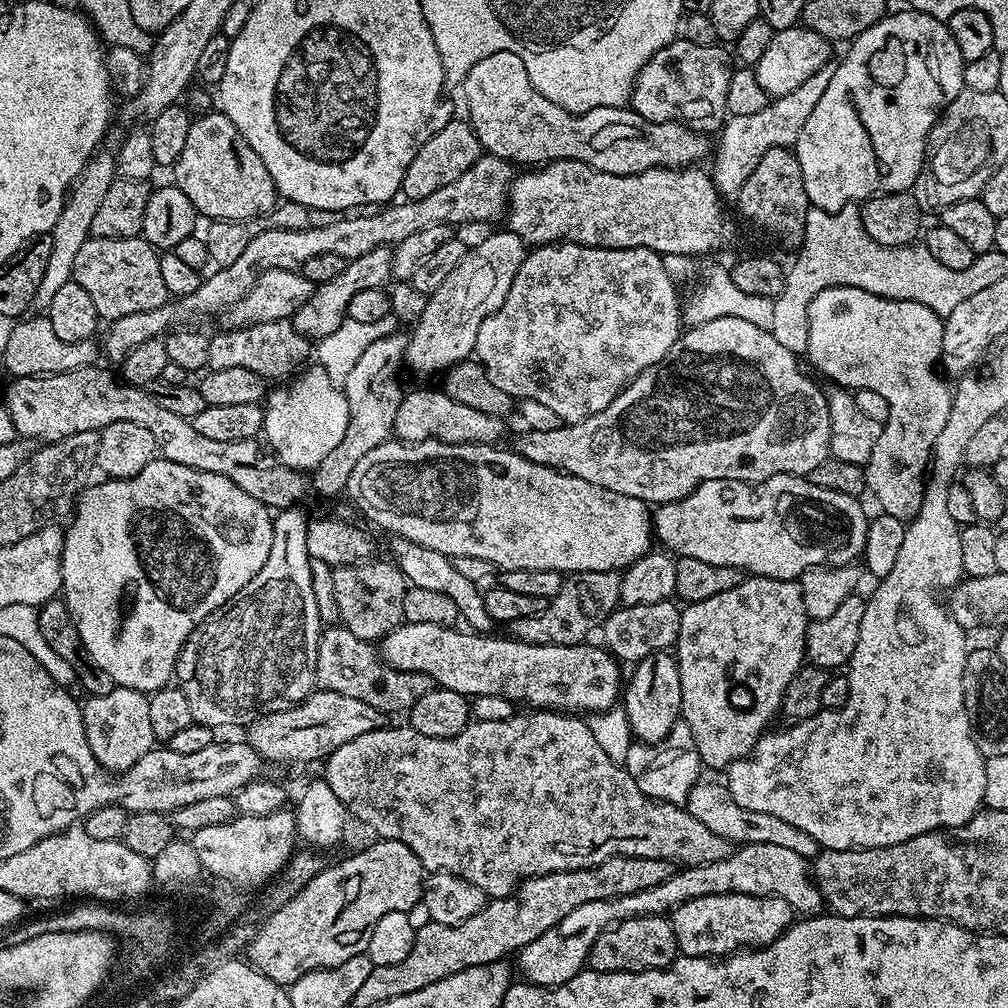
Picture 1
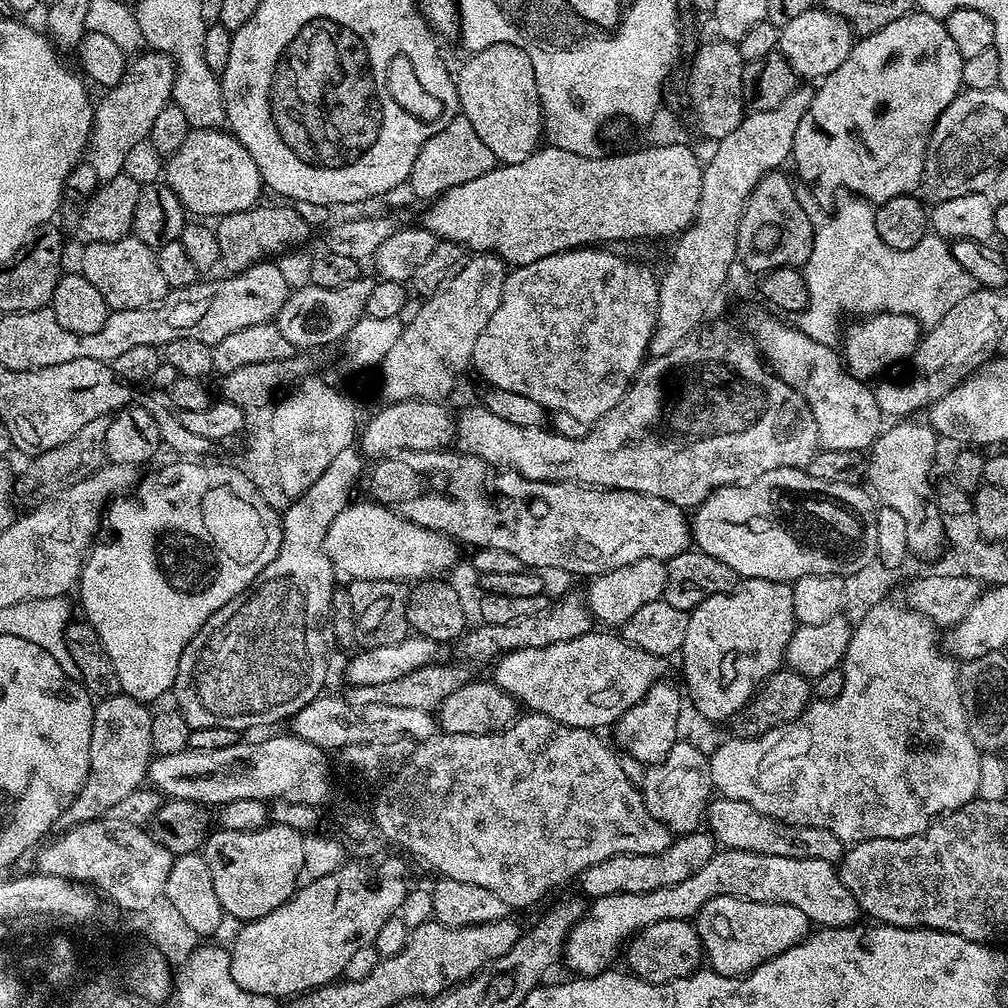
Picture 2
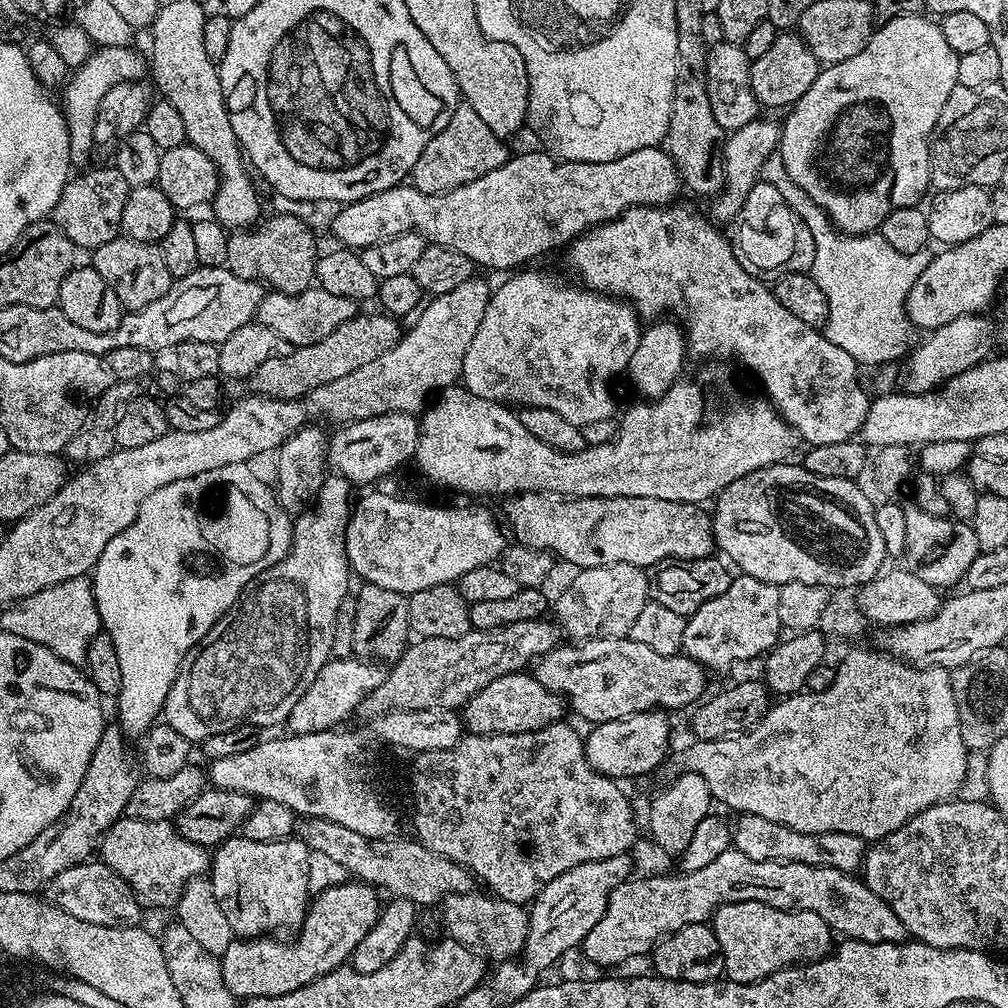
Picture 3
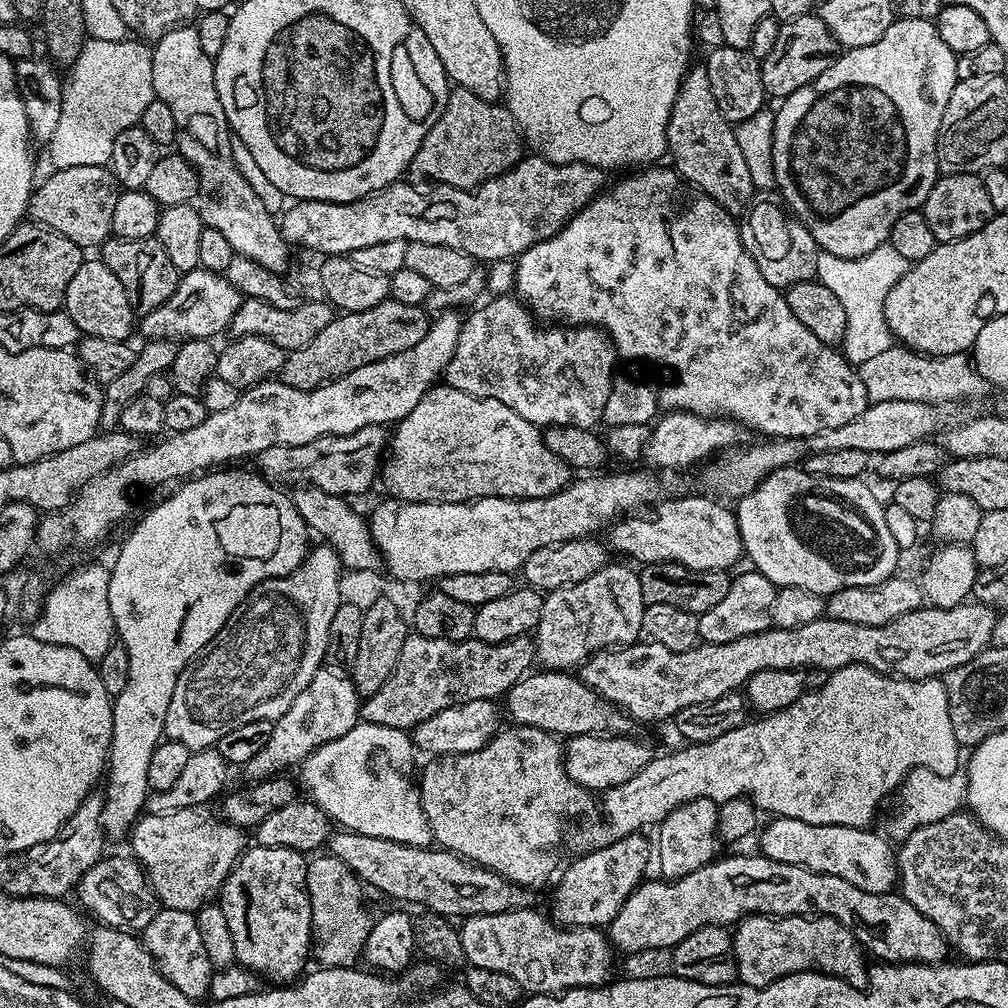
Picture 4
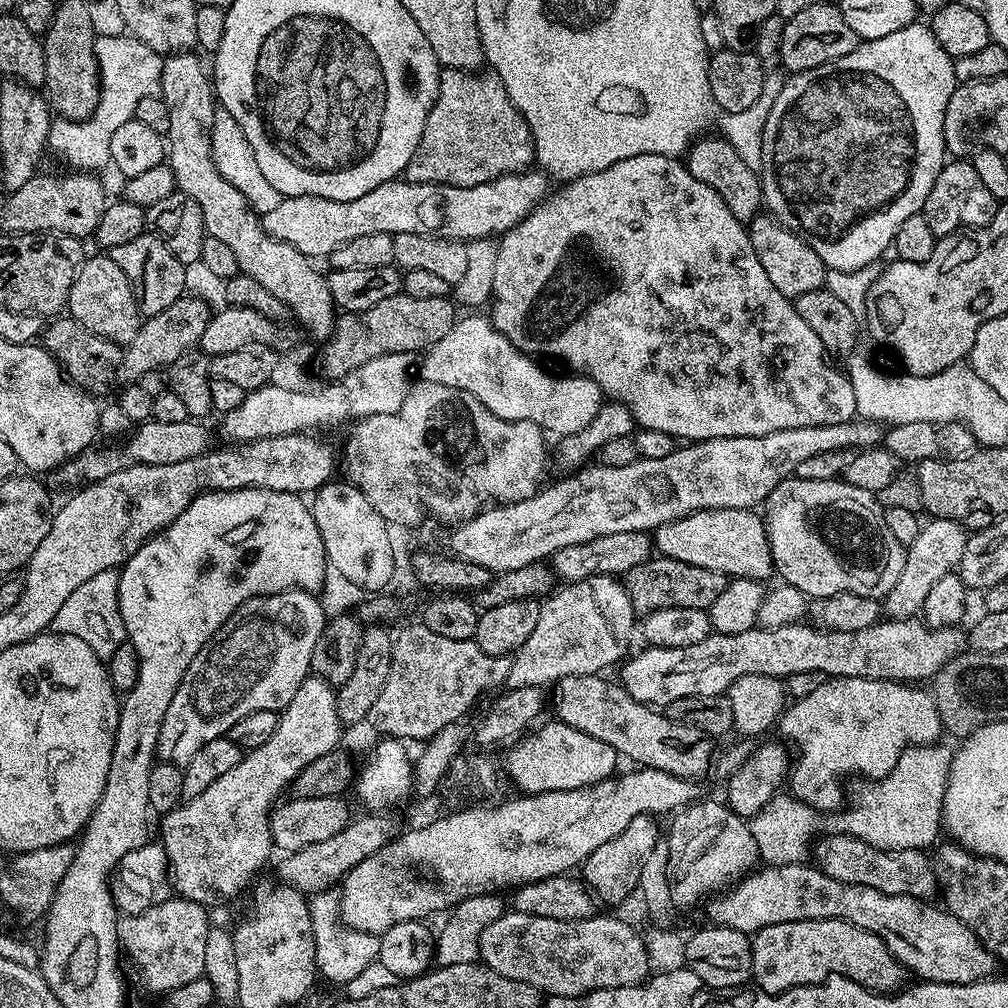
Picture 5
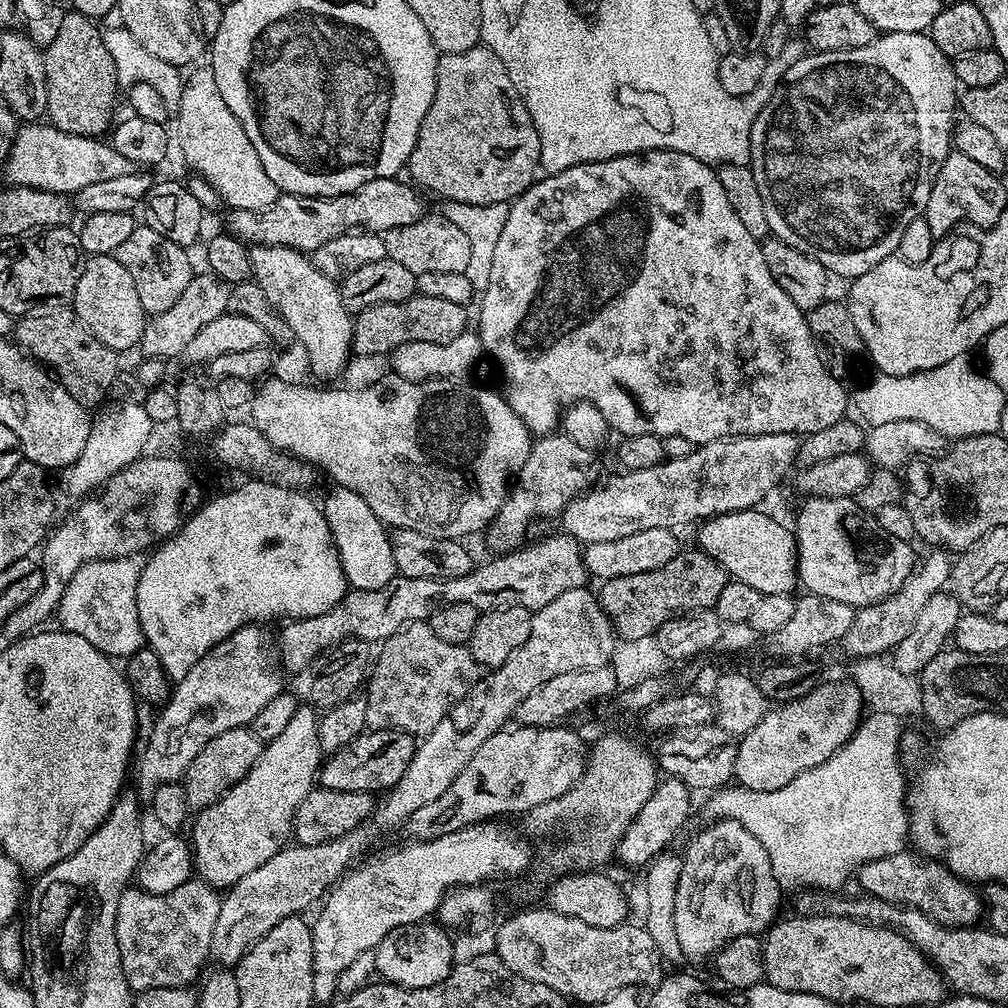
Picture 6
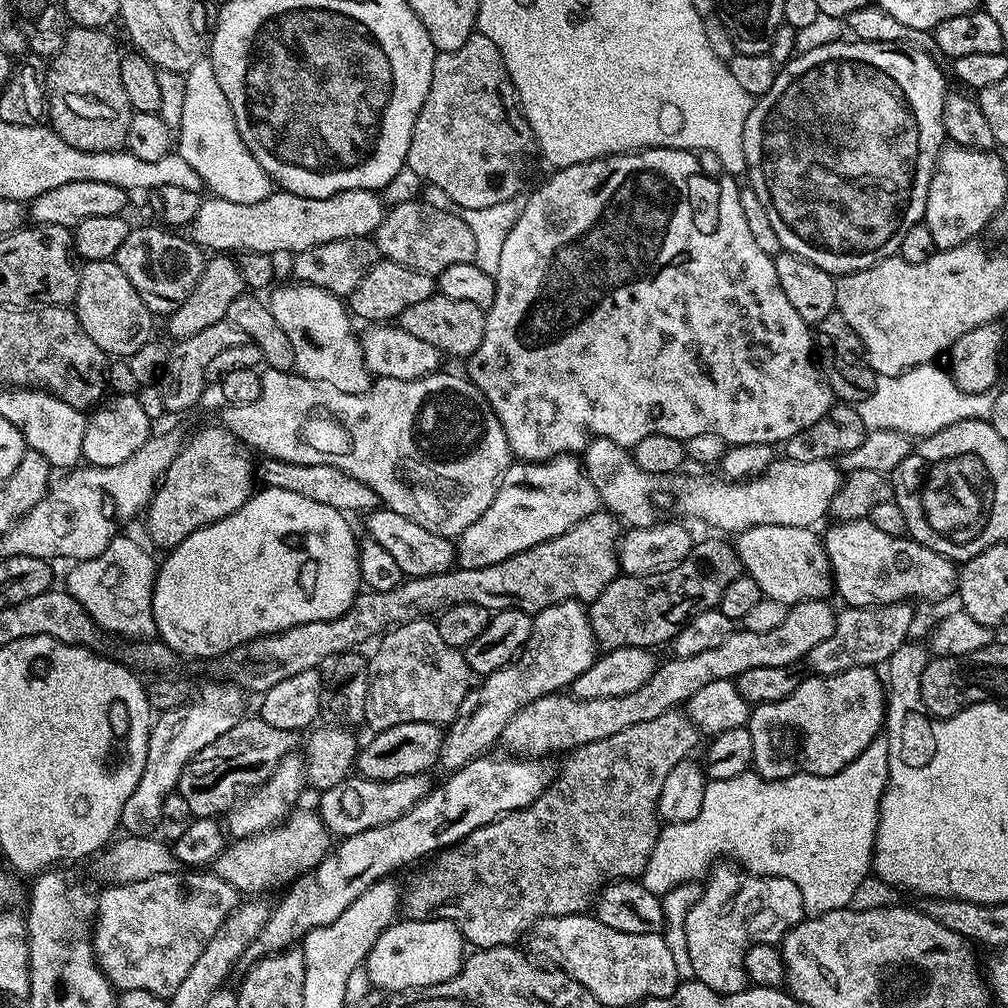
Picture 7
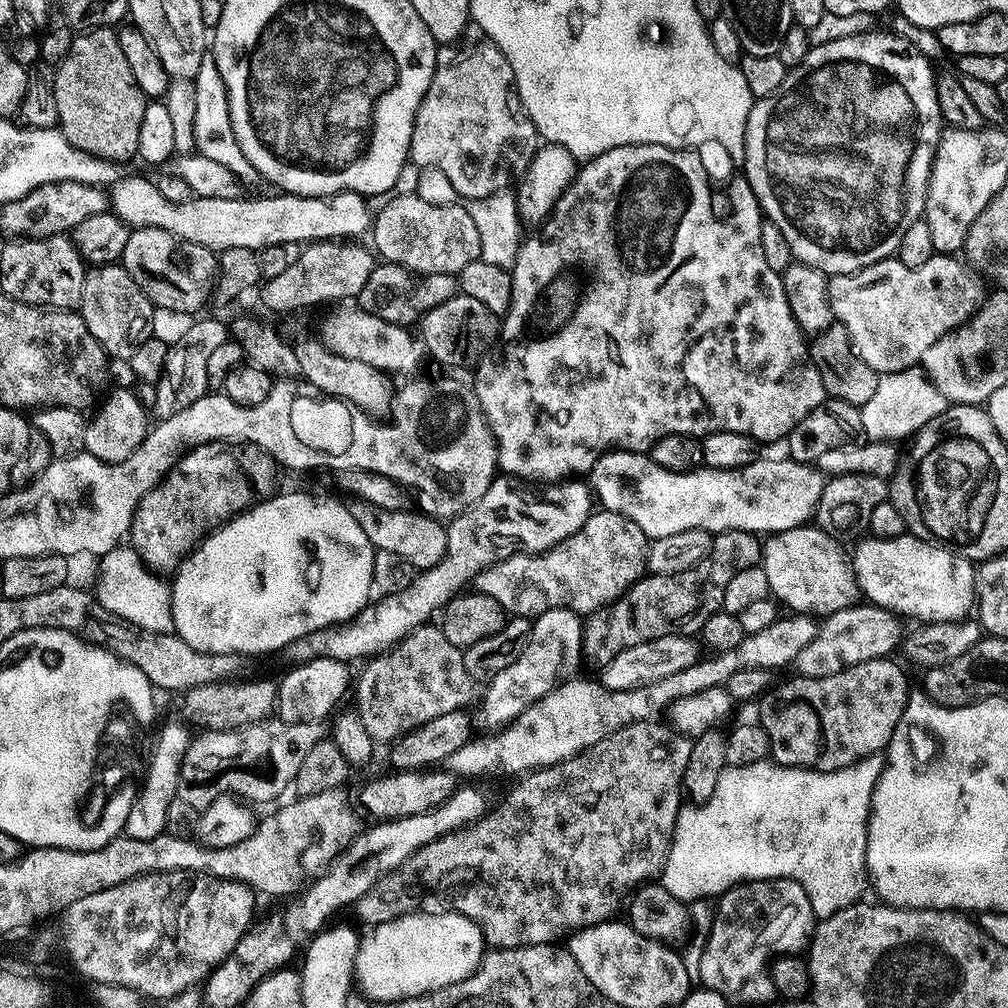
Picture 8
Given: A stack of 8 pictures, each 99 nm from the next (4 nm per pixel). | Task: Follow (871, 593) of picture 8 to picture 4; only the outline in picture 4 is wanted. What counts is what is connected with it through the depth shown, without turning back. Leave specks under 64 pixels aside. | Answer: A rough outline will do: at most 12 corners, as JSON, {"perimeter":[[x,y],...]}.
{"perimeter":[[774,470],[735,505],[744,556],[822,597],[897,575],[863,479]]}

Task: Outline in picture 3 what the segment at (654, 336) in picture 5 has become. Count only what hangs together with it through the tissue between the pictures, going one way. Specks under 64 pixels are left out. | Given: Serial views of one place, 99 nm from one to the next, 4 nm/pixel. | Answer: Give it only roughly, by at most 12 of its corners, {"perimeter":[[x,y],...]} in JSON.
{"perimeter":[[631,208],[567,245],[593,292],[671,313],[805,445],[853,439],[856,360],[705,213]]}

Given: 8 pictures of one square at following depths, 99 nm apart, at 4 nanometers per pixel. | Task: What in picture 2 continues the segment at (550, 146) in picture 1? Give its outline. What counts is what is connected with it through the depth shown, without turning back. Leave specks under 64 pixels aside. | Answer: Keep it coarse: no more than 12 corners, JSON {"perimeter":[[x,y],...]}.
{"perimeter":[[490,44],[454,76],[460,112],[497,162],[541,147],[526,50]]}

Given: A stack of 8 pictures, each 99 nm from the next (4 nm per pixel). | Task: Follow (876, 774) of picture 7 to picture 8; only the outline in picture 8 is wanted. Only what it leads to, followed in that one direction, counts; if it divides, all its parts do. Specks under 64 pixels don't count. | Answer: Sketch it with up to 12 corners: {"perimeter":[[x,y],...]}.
{"perimeter":[[885,757],[725,766],[658,883],[685,902],[786,878],[857,903]]}

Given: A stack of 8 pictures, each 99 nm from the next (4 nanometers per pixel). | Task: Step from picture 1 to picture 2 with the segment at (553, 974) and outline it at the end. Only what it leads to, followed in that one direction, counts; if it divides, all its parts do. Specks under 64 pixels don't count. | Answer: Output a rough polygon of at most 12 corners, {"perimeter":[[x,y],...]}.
{"perimeter":[[717,851],[678,886],[595,897],[568,932],[569,973],[609,971],[654,922],[710,898],[794,906],[820,928],[861,919],[836,864]]}

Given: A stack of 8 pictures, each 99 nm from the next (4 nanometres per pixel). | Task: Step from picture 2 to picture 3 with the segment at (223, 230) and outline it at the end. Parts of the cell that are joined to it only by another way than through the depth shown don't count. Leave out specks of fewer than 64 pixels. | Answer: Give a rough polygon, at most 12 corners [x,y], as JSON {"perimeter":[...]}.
{"perimeter":[[304,220],[236,230],[226,266],[293,296],[313,287],[316,240]]}

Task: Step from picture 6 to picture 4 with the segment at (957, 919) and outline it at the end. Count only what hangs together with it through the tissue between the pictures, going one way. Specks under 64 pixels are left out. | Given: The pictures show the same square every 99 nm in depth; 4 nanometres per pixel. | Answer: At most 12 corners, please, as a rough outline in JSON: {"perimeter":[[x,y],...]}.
{"perimeter":[[778,816],[759,855],[842,878],[897,887],[897,849],[871,827]]}

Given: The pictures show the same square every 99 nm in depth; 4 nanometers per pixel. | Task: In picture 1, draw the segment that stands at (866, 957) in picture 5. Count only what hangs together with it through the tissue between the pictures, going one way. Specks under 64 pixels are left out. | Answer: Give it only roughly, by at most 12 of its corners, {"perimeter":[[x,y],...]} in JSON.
{"perimeter":[[710,894],[670,919],[679,955],[723,958],[794,923],[777,896]]}

